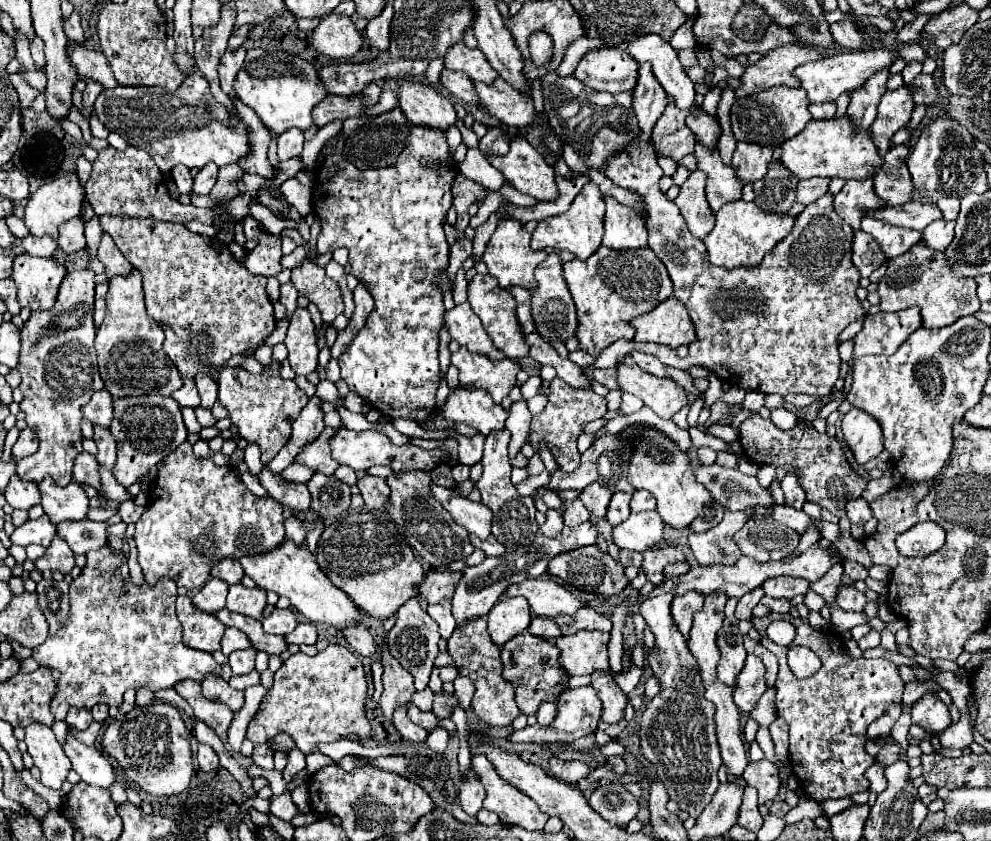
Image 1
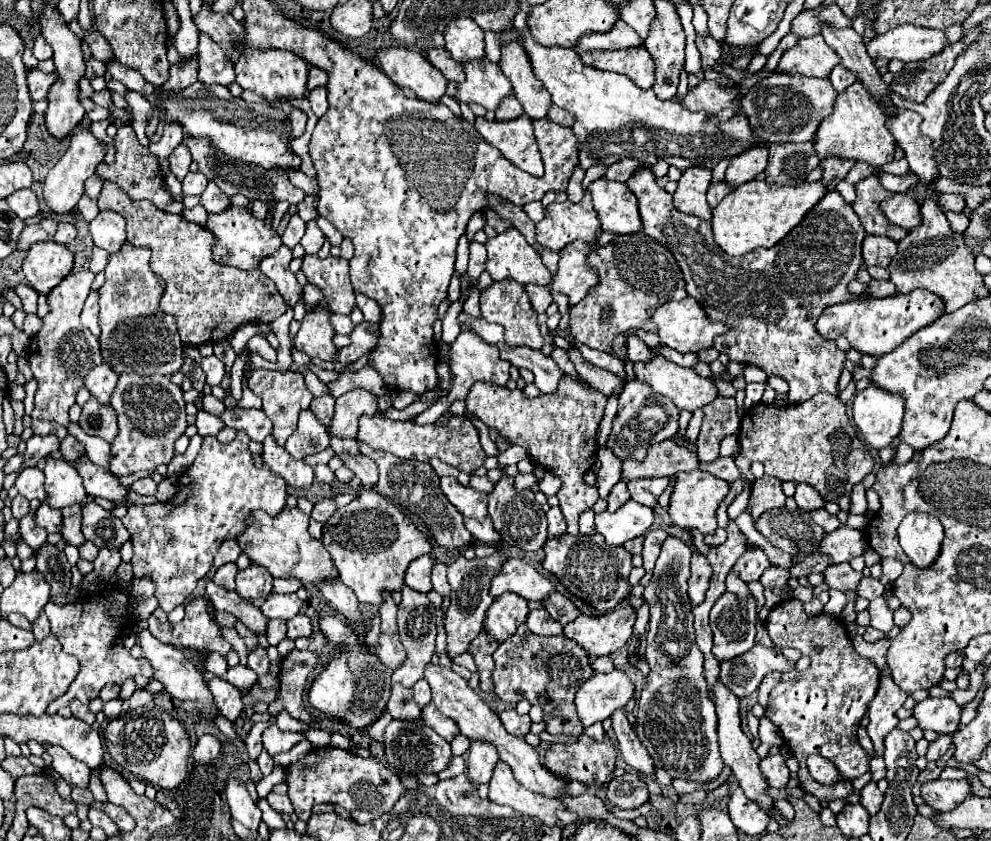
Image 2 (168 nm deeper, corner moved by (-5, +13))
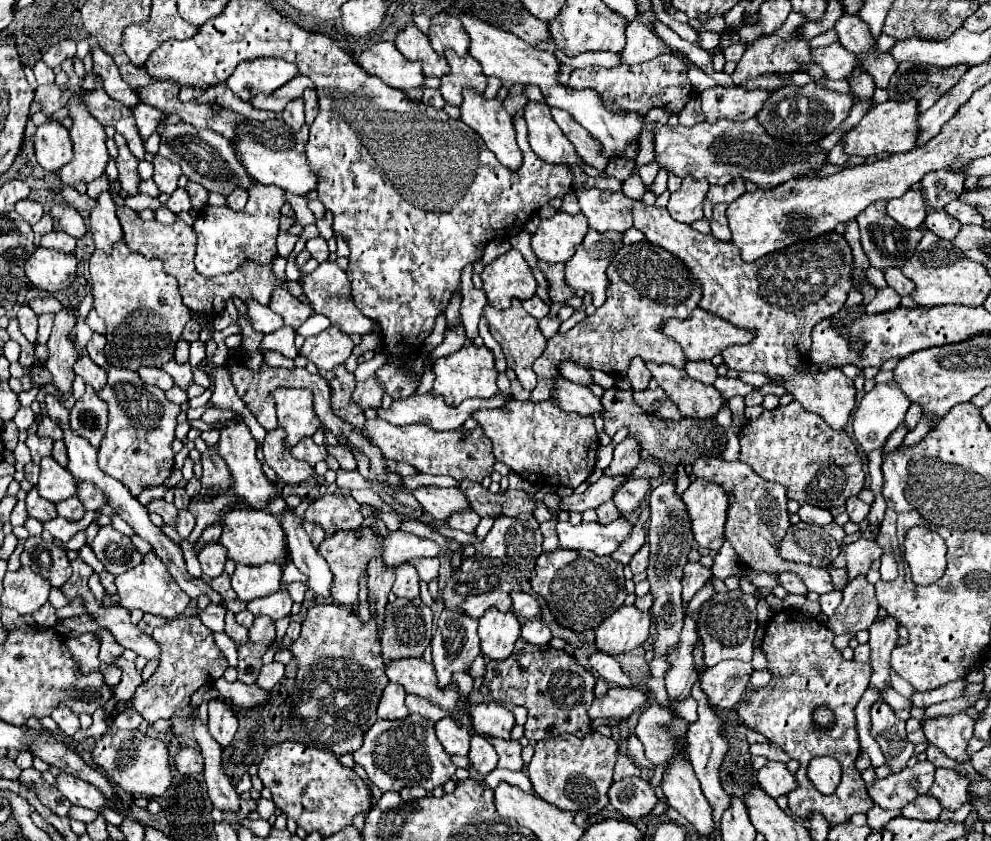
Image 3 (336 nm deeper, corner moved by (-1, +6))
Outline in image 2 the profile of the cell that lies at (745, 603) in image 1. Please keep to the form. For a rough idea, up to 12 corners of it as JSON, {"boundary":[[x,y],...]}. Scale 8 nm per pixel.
{"boundary":[[769,568],[759,582],[763,588],[783,588],[789,580],[785,568]]}

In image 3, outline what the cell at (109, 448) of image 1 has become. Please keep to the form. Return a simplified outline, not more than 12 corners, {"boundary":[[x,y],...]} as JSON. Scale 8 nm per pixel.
{"boundary":[[85,385],[71,409],[73,431],[99,447],[107,427],[107,403]]}

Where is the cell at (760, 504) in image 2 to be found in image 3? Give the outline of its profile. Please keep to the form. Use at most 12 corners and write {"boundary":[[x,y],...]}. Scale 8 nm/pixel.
{"boundary":[[699,459],[695,477],[733,493],[725,539],[757,573],[793,571],[833,591],[829,571],[779,555],[791,527],[781,483],[741,461]]}

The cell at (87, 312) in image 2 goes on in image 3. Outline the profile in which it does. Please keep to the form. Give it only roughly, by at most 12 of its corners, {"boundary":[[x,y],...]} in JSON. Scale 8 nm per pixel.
{"boundary":[[93,333],[87,343],[87,355],[99,367],[107,367],[103,353],[105,337]]}

